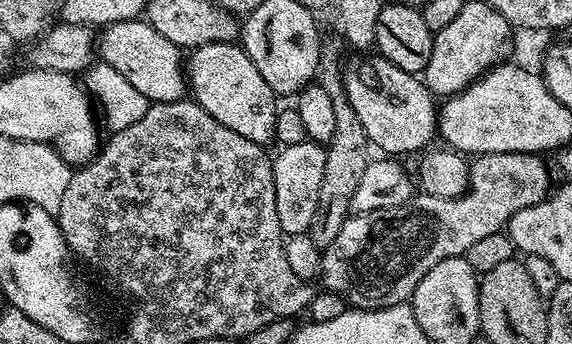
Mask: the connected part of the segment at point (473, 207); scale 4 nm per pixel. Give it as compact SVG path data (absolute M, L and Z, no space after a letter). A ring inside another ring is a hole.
M482 153L471 158L468 166L468 190L461 197L442 199L429 193L414 195L402 207L379 209L349 215L334 243L323 246L318 281L323 288L338 293L354 309L385 309L403 305L418 287L422 275L442 259L463 257L478 239L501 232L509 219L522 207L542 203L550 192L548 165L534 153Z

